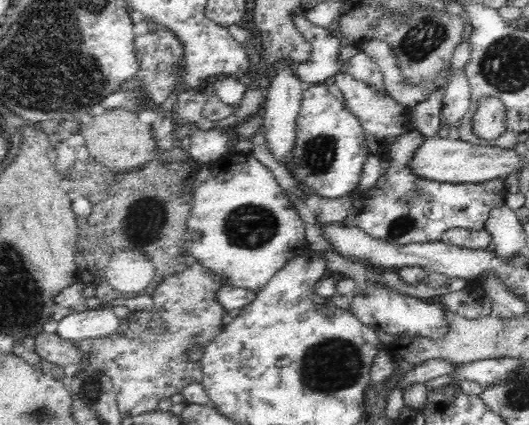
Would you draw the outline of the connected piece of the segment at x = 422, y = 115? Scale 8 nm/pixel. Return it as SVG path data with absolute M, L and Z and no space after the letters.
M437 90L437 93L434 93L428 102L423 102L417 108L407 111L410 123L418 128L427 139L439 137L443 96L445 96L445 90Z

